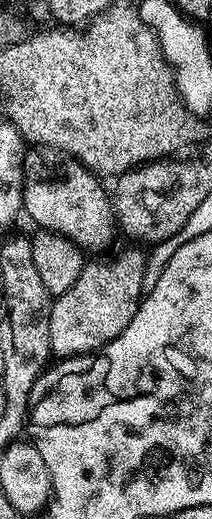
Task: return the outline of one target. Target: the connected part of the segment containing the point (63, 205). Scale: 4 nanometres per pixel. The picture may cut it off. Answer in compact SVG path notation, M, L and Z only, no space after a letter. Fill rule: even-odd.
M41 147L40 156L24 158L23 215L36 223L37 229L57 232L81 250L104 248L118 232L118 221L110 192L99 184L96 173L89 171L75 157L53 147Z

